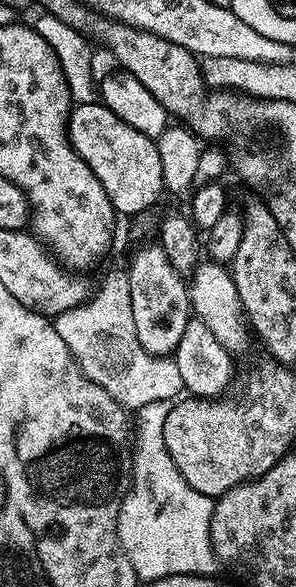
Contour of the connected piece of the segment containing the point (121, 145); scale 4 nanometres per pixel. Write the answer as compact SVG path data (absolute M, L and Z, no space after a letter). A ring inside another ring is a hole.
M96 100L74 104L69 115L67 132L69 144L83 159L83 163L97 176L99 183L104 187L111 199L114 210L118 214L141 213L144 209L151 208L160 197L163 197L165 188L163 166L159 164L159 151L157 150L156 140L128 126L123 119L119 119L115 112L109 110L106 105L98 103Z

